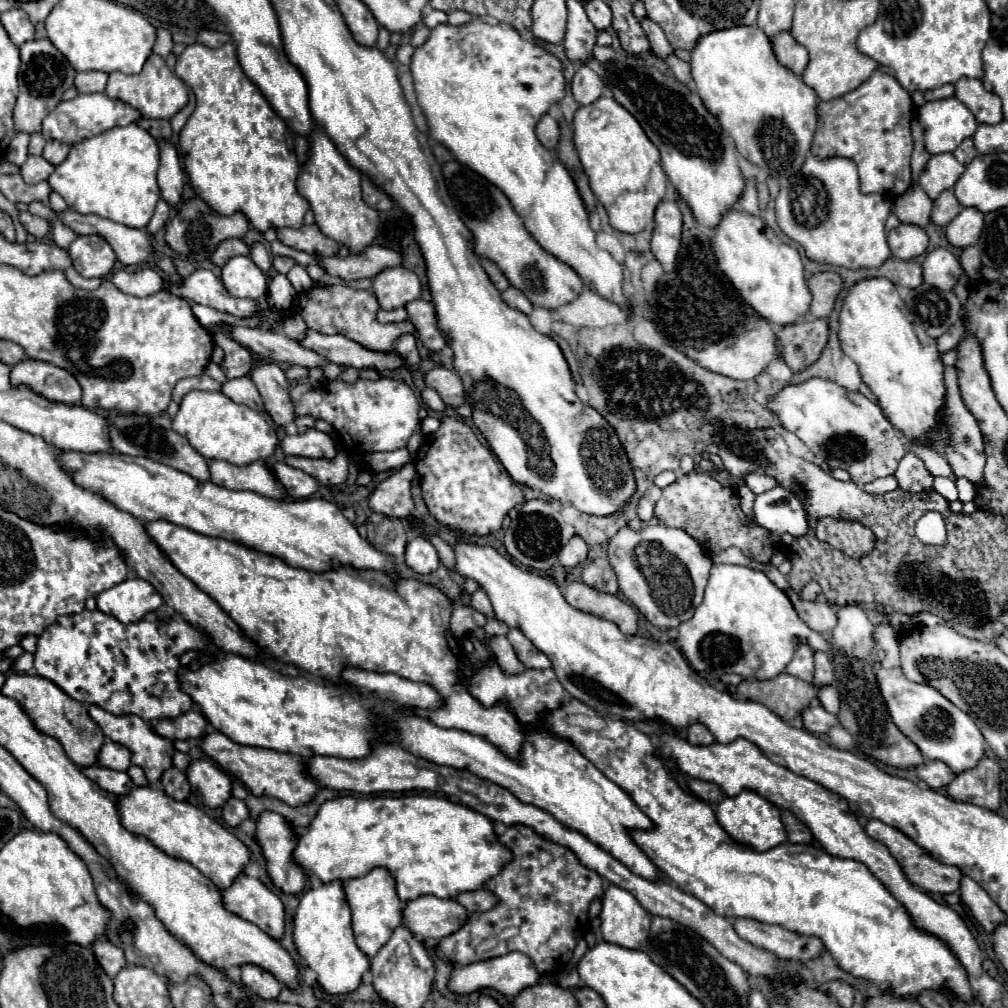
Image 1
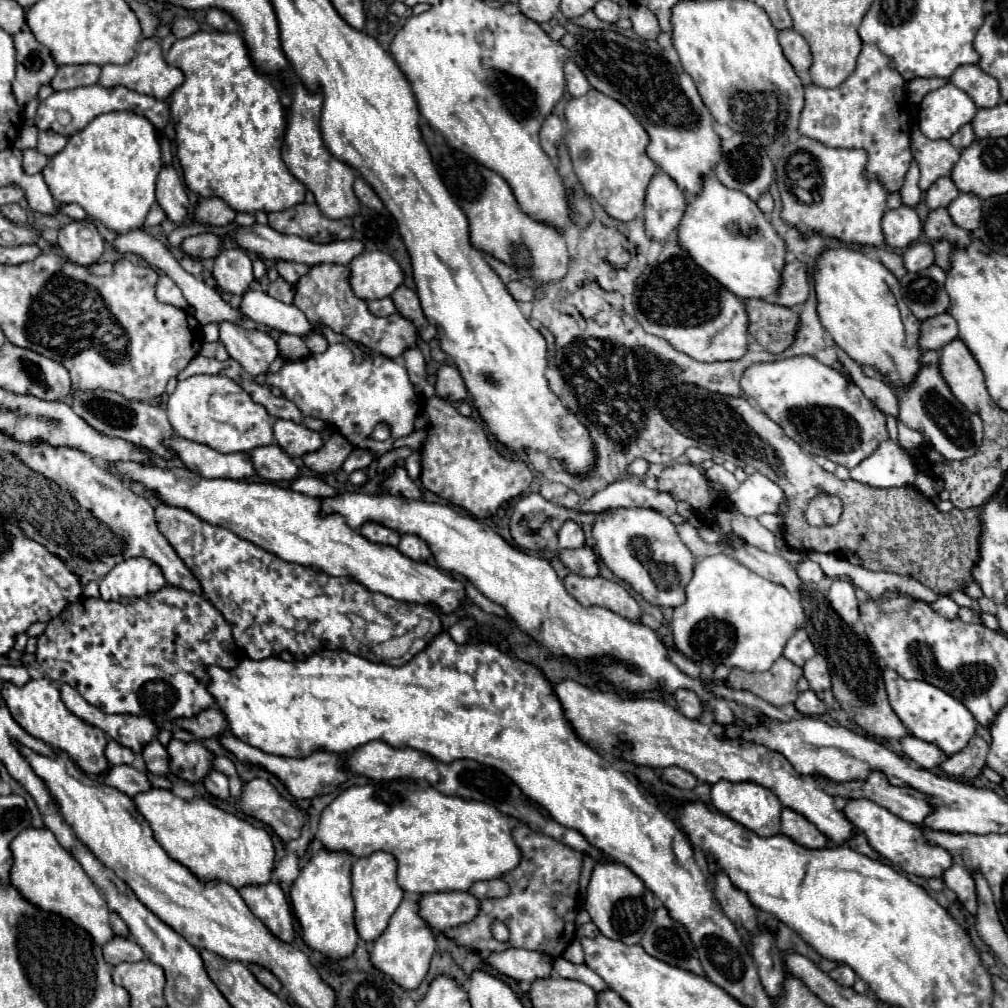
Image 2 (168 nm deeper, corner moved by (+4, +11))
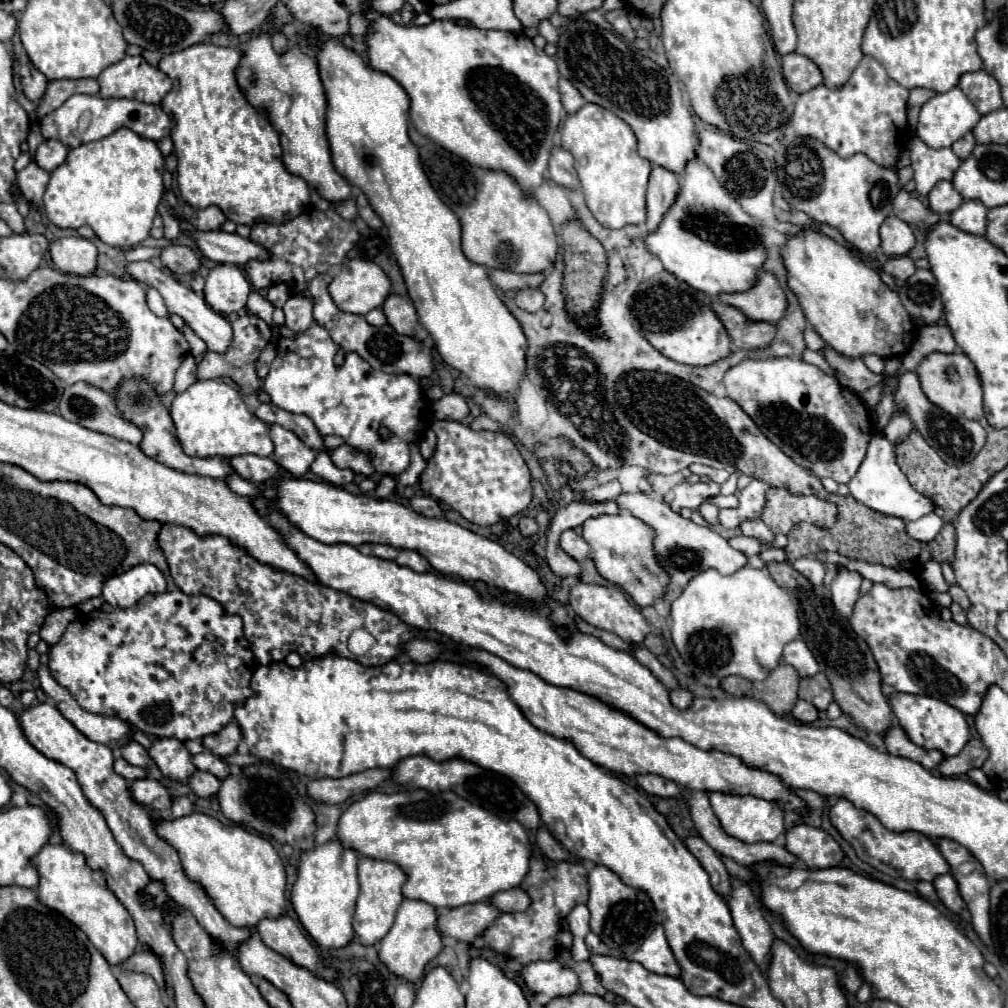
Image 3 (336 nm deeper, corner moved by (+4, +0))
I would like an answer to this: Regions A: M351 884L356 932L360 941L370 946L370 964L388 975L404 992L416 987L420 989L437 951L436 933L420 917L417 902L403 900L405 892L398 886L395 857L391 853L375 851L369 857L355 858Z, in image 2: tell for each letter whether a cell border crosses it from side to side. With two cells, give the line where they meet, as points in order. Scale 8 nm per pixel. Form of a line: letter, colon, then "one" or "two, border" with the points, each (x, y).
A: two, border (403, 900), (395, 908), (385, 929), (369, 945)

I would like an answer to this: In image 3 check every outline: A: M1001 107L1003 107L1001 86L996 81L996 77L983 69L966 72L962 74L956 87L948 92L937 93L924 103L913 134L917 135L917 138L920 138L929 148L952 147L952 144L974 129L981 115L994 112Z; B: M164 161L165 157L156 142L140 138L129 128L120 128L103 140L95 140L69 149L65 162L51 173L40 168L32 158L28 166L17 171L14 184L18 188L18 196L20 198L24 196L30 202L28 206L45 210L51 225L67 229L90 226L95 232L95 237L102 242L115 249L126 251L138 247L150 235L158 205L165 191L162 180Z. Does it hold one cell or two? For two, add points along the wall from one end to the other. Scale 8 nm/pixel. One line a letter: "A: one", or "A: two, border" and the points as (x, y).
A: two, border (958, 85), (959, 89), (974, 105), (980, 115)
B: two, border (50, 173), (47, 186), (42, 195), (43, 207)

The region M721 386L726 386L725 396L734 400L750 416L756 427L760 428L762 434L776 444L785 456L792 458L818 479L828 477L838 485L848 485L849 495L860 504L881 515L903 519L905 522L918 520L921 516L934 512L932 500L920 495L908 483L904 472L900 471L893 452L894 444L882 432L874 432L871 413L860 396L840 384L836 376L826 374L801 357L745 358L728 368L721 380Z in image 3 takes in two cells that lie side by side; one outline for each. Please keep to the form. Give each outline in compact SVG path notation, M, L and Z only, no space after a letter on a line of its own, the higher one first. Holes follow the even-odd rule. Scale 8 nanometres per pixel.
M801 357L745 358L728 368L721 380L721 386L726 386L725 396L734 400L750 416L770 442L776 444L796 464L809 470L813 476L818 479L828 477L838 485L847 485L858 472L874 434L871 413L860 396L840 384L836 376L826 374Z
M874 432L869 441L866 456L858 468L854 478L848 482L849 495L871 510L884 516L903 519L905 522L918 520L921 516L934 512L935 505L926 496L920 495L908 483L904 472L900 471L896 463L894 444L888 441L882 432Z

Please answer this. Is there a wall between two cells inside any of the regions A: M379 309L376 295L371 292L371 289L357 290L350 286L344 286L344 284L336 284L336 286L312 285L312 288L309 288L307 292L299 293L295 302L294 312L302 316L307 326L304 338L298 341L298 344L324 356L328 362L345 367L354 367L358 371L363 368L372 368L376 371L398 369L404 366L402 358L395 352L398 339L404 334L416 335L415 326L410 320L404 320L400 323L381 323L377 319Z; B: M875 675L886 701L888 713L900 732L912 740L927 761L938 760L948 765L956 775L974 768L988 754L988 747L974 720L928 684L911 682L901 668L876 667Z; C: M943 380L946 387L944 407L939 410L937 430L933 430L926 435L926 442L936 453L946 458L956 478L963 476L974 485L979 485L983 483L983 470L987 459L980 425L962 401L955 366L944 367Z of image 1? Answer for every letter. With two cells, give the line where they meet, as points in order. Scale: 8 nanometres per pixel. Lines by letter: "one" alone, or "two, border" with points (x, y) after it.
A: two, border (307, 328), (309, 327), (322, 333), (345, 335), (368, 349), (375, 351), (394, 352)
B: one
C: one

